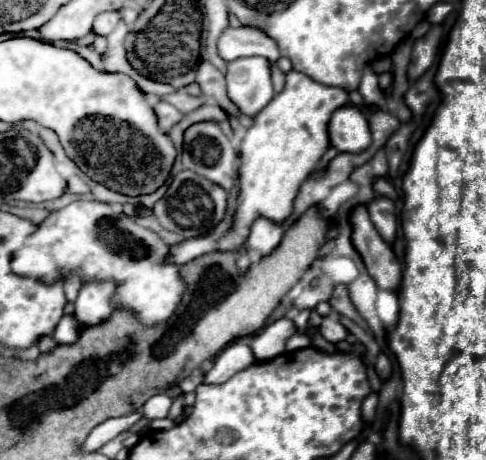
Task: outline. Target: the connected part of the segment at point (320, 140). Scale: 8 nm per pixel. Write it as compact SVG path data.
M296 70L286 74L286 86L276 94L262 112L254 116L252 126L240 144L238 158L238 182L240 192L234 202L232 226L226 238L238 238L240 244L218 248L220 252L240 252L240 246L250 234L250 226L258 218L284 224L292 214L292 202L300 190L300 184L314 172L322 152L328 148L326 124L332 112L348 102L348 92L342 88L322 86Z

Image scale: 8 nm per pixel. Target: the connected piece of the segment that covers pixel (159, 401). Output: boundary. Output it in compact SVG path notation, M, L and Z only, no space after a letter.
M156 394L156 396L150 396L144 406L142 406L142 412L148 420L154 420L154 418L166 418L168 416L168 410L172 406L172 398L166 396L166 394Z

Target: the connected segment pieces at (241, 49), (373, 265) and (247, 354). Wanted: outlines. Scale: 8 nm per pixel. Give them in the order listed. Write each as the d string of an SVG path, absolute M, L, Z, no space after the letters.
M228 28L218 40L220 56L230 62L244 56L266 56L270 62L280 58L278 44L260 28Z
M358 206L352 212L350 220L352 220L352 242L360 252L366 270L370 272L378 288L392 292L398 290L402 280L402 266L394 256L390 244L382 240L382 236L370 222L368 210L364 206Z
M232 342L228 344L220 354L218 360L214 360L212 368L206 372L204 382L206 384L222 384L240 370L252 366L256 362L256 356L248 344Z

